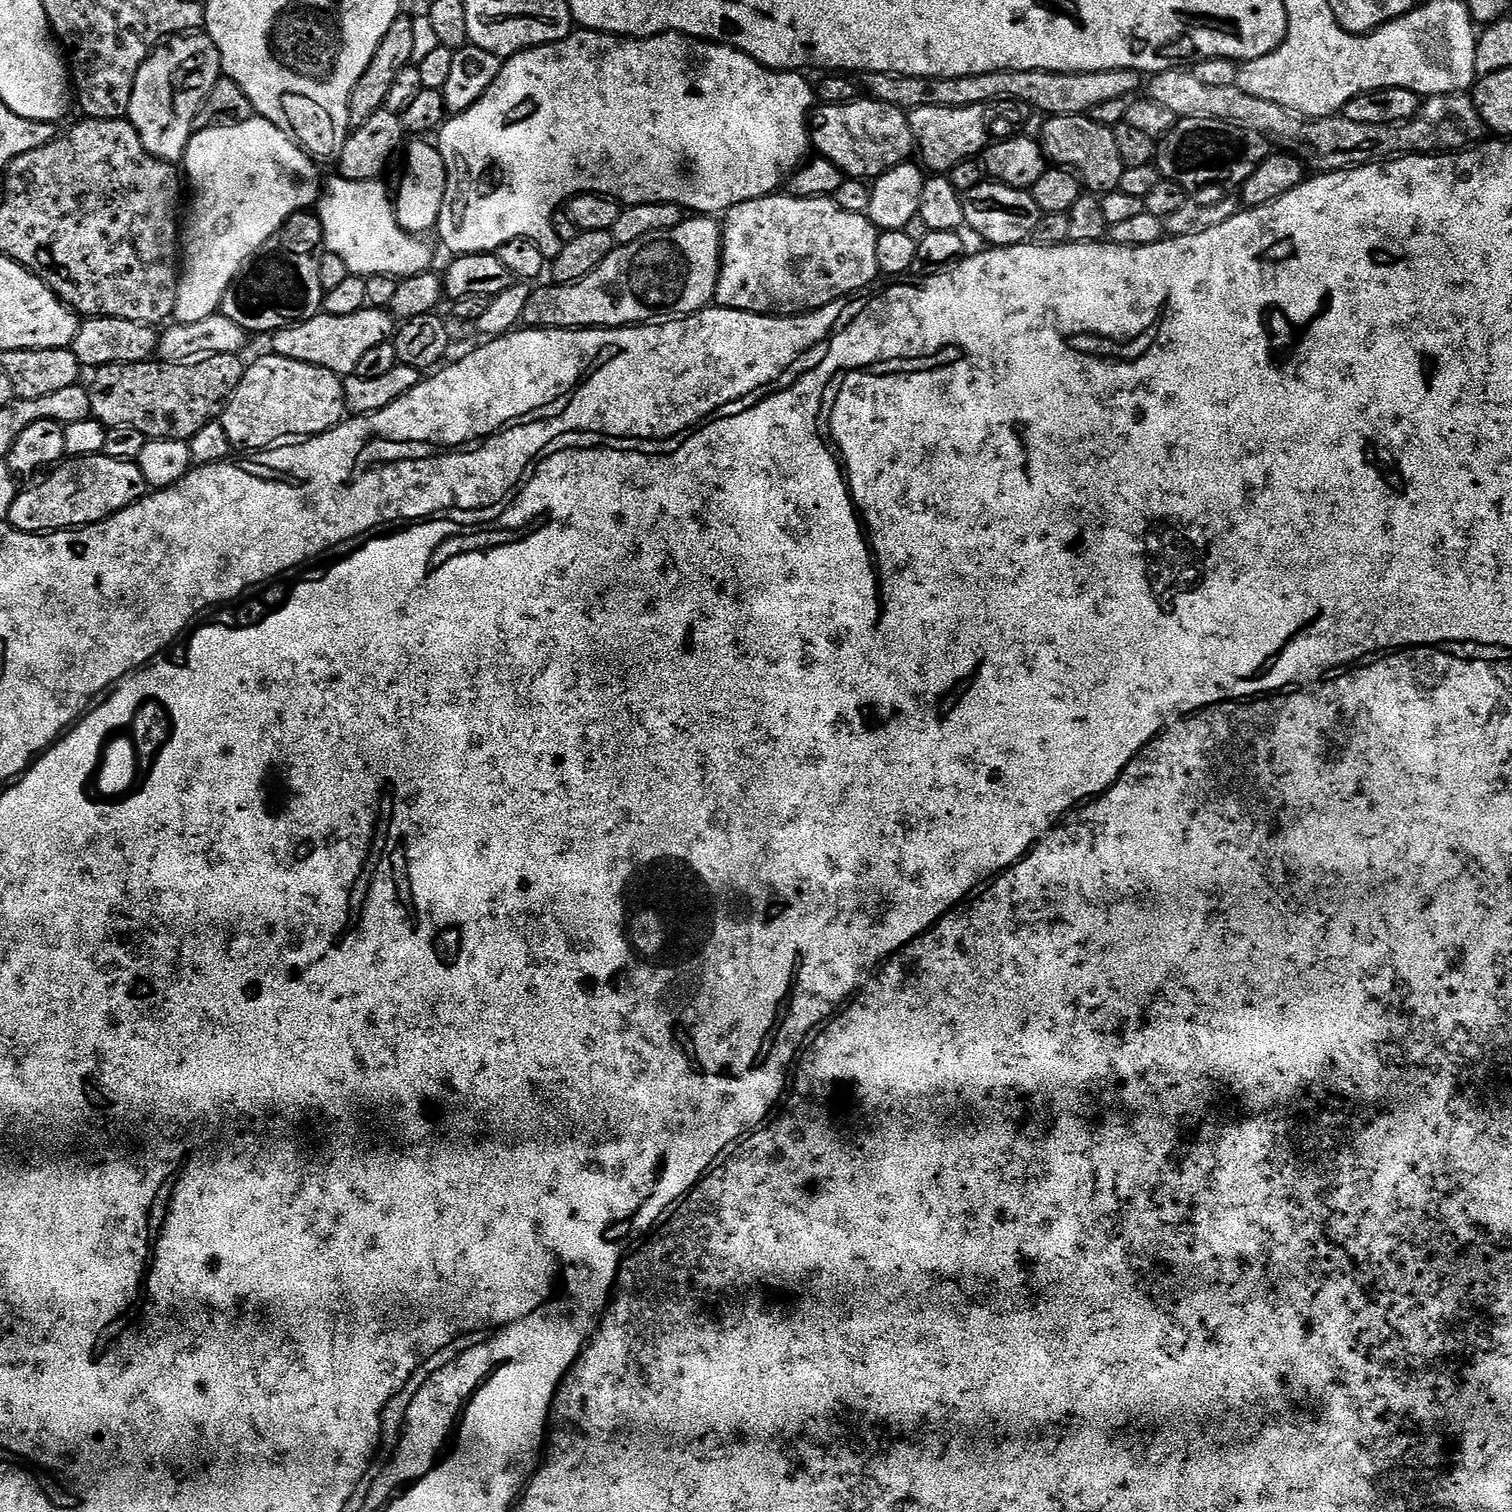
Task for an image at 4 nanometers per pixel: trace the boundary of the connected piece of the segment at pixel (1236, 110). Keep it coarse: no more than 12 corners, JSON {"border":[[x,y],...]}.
{"border":[[1184,68],[1147,99],[1180,120],[1257,132],[1316,174],[1459,154],[1486,136],[1471,95],[1405,124],[1313,120]]}

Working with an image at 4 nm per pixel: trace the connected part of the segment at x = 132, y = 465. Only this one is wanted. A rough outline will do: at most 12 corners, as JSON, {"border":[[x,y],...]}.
{"border":[[65,459],[17,495],[12,527],[87,528],[150,492],[139,463]]}

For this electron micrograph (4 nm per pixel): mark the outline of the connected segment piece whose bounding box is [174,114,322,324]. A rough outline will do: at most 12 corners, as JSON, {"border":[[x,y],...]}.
{"border":[[255,114],[193,131],[179,323],[217,315],[317,161]]}

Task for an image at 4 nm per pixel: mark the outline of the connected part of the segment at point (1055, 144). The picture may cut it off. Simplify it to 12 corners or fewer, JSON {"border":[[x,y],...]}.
{"border":[[1088,114],[1049,116],[1042,147],[1089,193],[1119,189],[1113,129]]}

